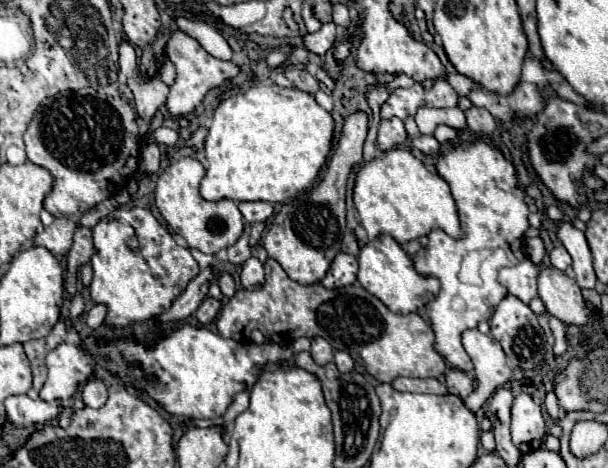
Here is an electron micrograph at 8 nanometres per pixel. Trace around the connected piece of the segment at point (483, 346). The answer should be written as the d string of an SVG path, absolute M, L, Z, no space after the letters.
M479 329L463 333L463 347L475 365L477 377L477 389L465 399L465 405L477 413L499 385L511 381L511 369L507 367L507 357L501 345Z

